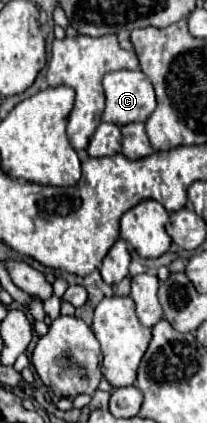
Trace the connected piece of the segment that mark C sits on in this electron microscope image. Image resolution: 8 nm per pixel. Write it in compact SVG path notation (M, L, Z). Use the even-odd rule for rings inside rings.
M116 70L108 72L102 80L106 94L104 122L118 126L130 122L146 122L156 108L154 88L142 70Z

